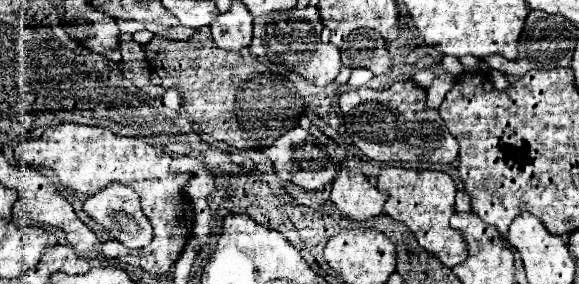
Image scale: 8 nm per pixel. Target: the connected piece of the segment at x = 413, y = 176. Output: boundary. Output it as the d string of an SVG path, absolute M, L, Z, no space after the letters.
M386 166L378 176L376 188L390 194L384 204L384 214L398 222L404 222L414 232L418 244L424 250L438 256L450 268L466 260L468 248L464 244L464 236L450 228L450 216L454 214L456 184L446 172Z

